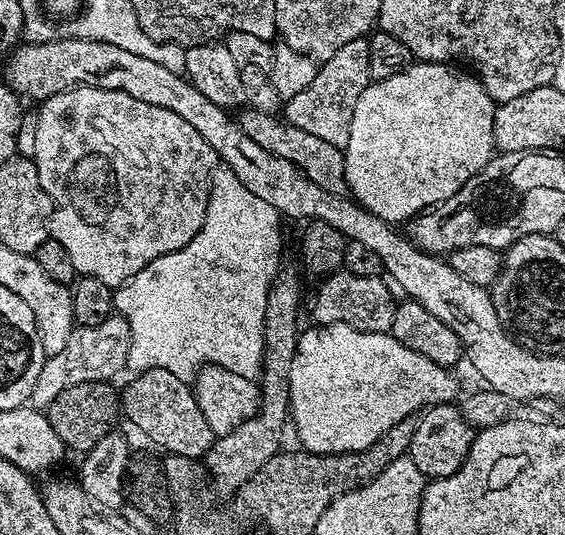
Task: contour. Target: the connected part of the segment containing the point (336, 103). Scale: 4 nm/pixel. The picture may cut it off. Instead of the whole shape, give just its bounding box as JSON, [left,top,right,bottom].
[285,37,372,150]

